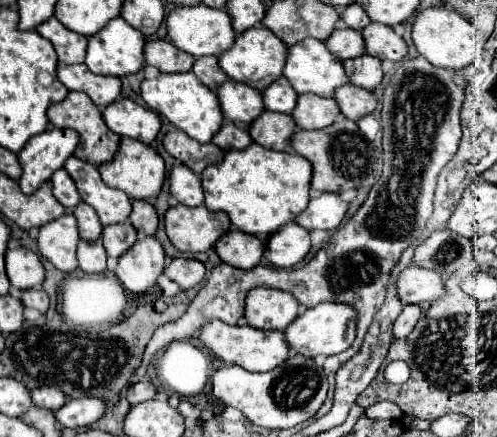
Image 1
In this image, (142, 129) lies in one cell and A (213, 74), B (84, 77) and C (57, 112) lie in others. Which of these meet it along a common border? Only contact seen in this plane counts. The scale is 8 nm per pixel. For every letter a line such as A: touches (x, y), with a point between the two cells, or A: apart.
A: apart
B: touches (111, 103)
C: touches (108, 126)

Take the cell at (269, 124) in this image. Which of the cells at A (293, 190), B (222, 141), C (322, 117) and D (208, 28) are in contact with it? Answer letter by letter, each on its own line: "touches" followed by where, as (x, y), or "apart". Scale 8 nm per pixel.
A: touches (269, 148)
B: touches (250, 134)
C: touches (295, 121)
D: apart

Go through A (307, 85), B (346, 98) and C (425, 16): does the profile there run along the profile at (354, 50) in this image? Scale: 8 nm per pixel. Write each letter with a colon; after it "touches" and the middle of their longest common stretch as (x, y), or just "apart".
A: touches (332, 52)
B: apart
C: apart

